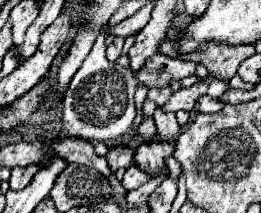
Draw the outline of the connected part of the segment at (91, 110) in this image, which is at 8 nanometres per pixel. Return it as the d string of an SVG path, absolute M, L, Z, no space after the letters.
M98 34L94 40L94 46L86 60L82 62L80 70L74 74L66 94L64 94L64 130L58 134L64 136L78 136L84 140L116 140L122 136L136 118L136 106L134 106L134 92L138 86L138 80L130 68L120 68L118 64L112 64L106 60L106 46L104 46L104 34Z

